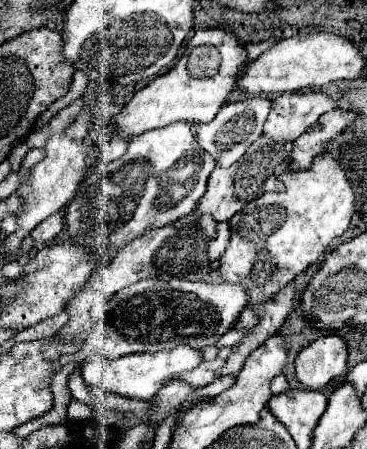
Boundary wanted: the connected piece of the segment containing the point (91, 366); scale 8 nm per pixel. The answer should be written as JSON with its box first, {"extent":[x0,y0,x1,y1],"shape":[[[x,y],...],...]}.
{"extent":[80,345,202,399],"shape":[[[180,345],[174,347],[172,351],[156,351],[156,353],[134,353],[134,355],[124,355],[120,359],[106,359],[102,355],[96,355],[88,361],[82,363],[80,375],[88,385],[98,385],[104,387],[110,393],[118,393],[122,397],[130,399],[152,399],[152,395],[158,393],[158,389],[178,377],[180,373],[192,371],[202,363],[202,353],[194,347]]]}

